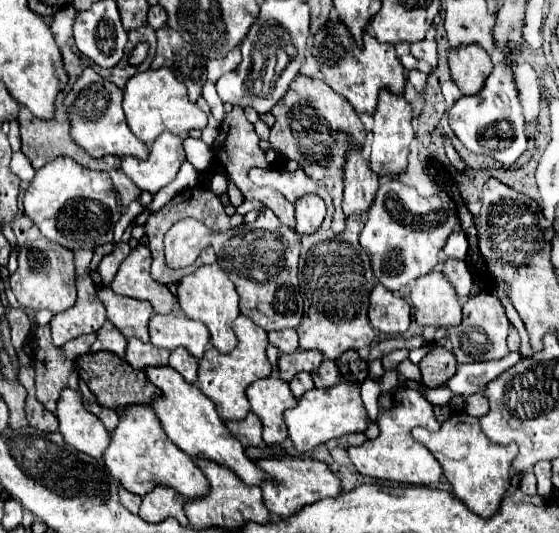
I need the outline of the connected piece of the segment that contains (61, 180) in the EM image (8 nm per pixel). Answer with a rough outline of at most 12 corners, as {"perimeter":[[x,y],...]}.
{"perimeter":[[60,156],[24,212],[70,250],[112,242],[122,202],[106,172]]}

